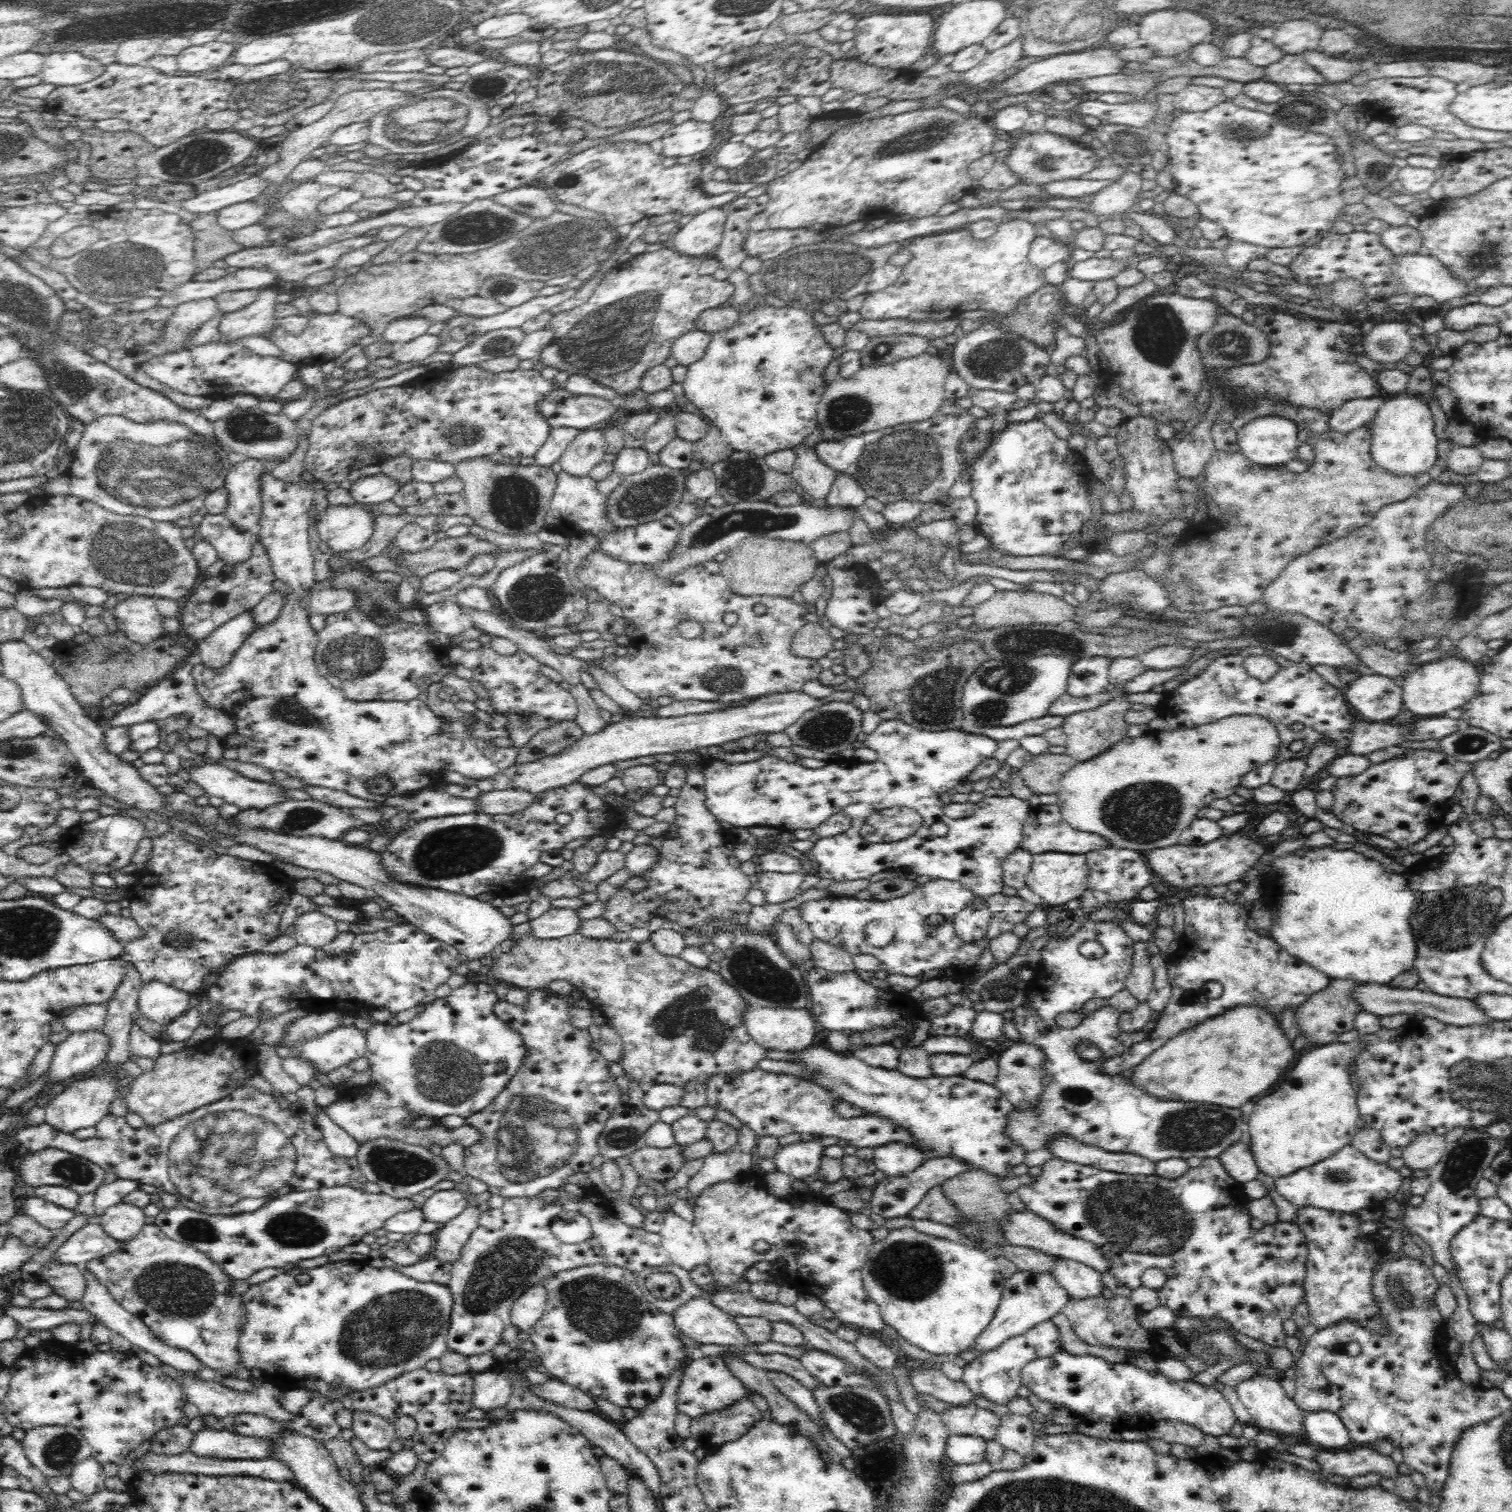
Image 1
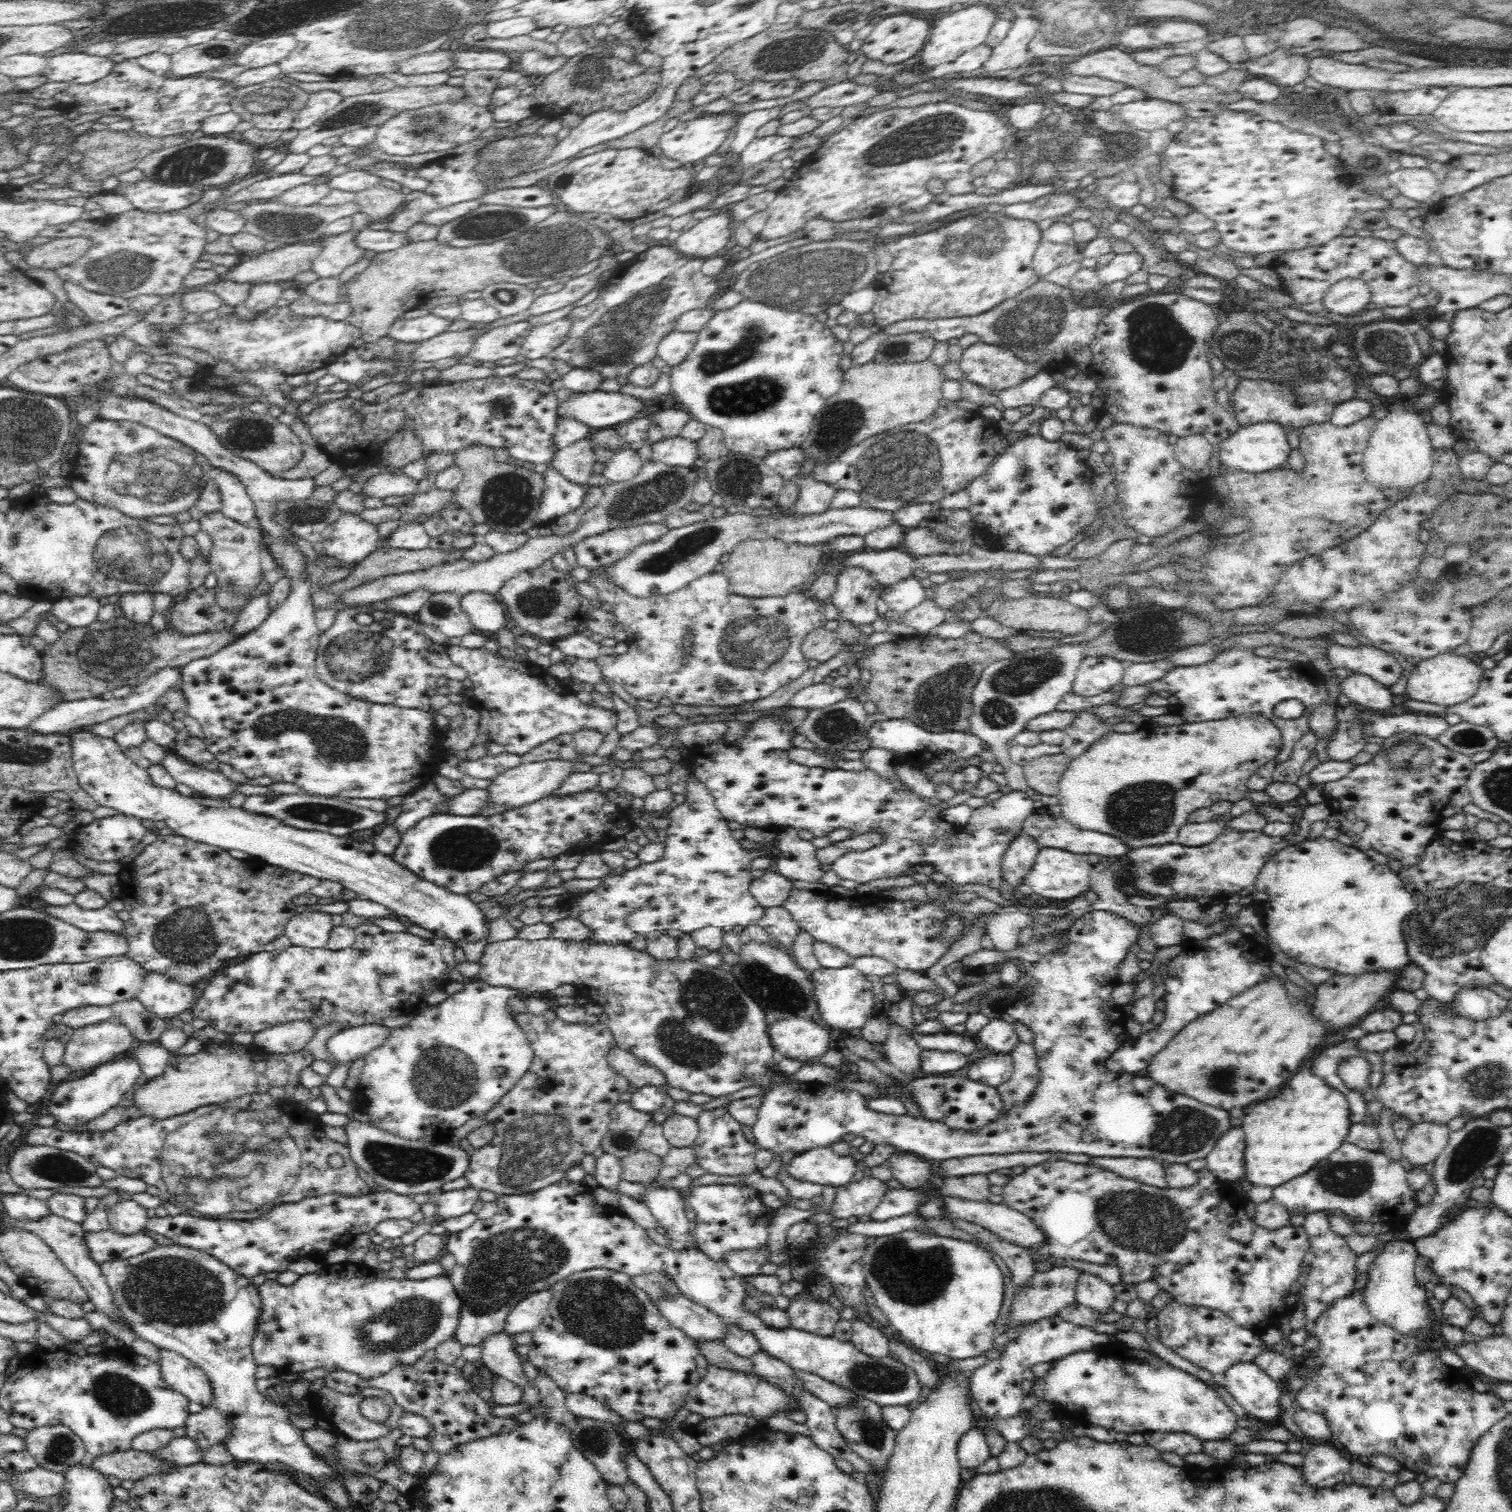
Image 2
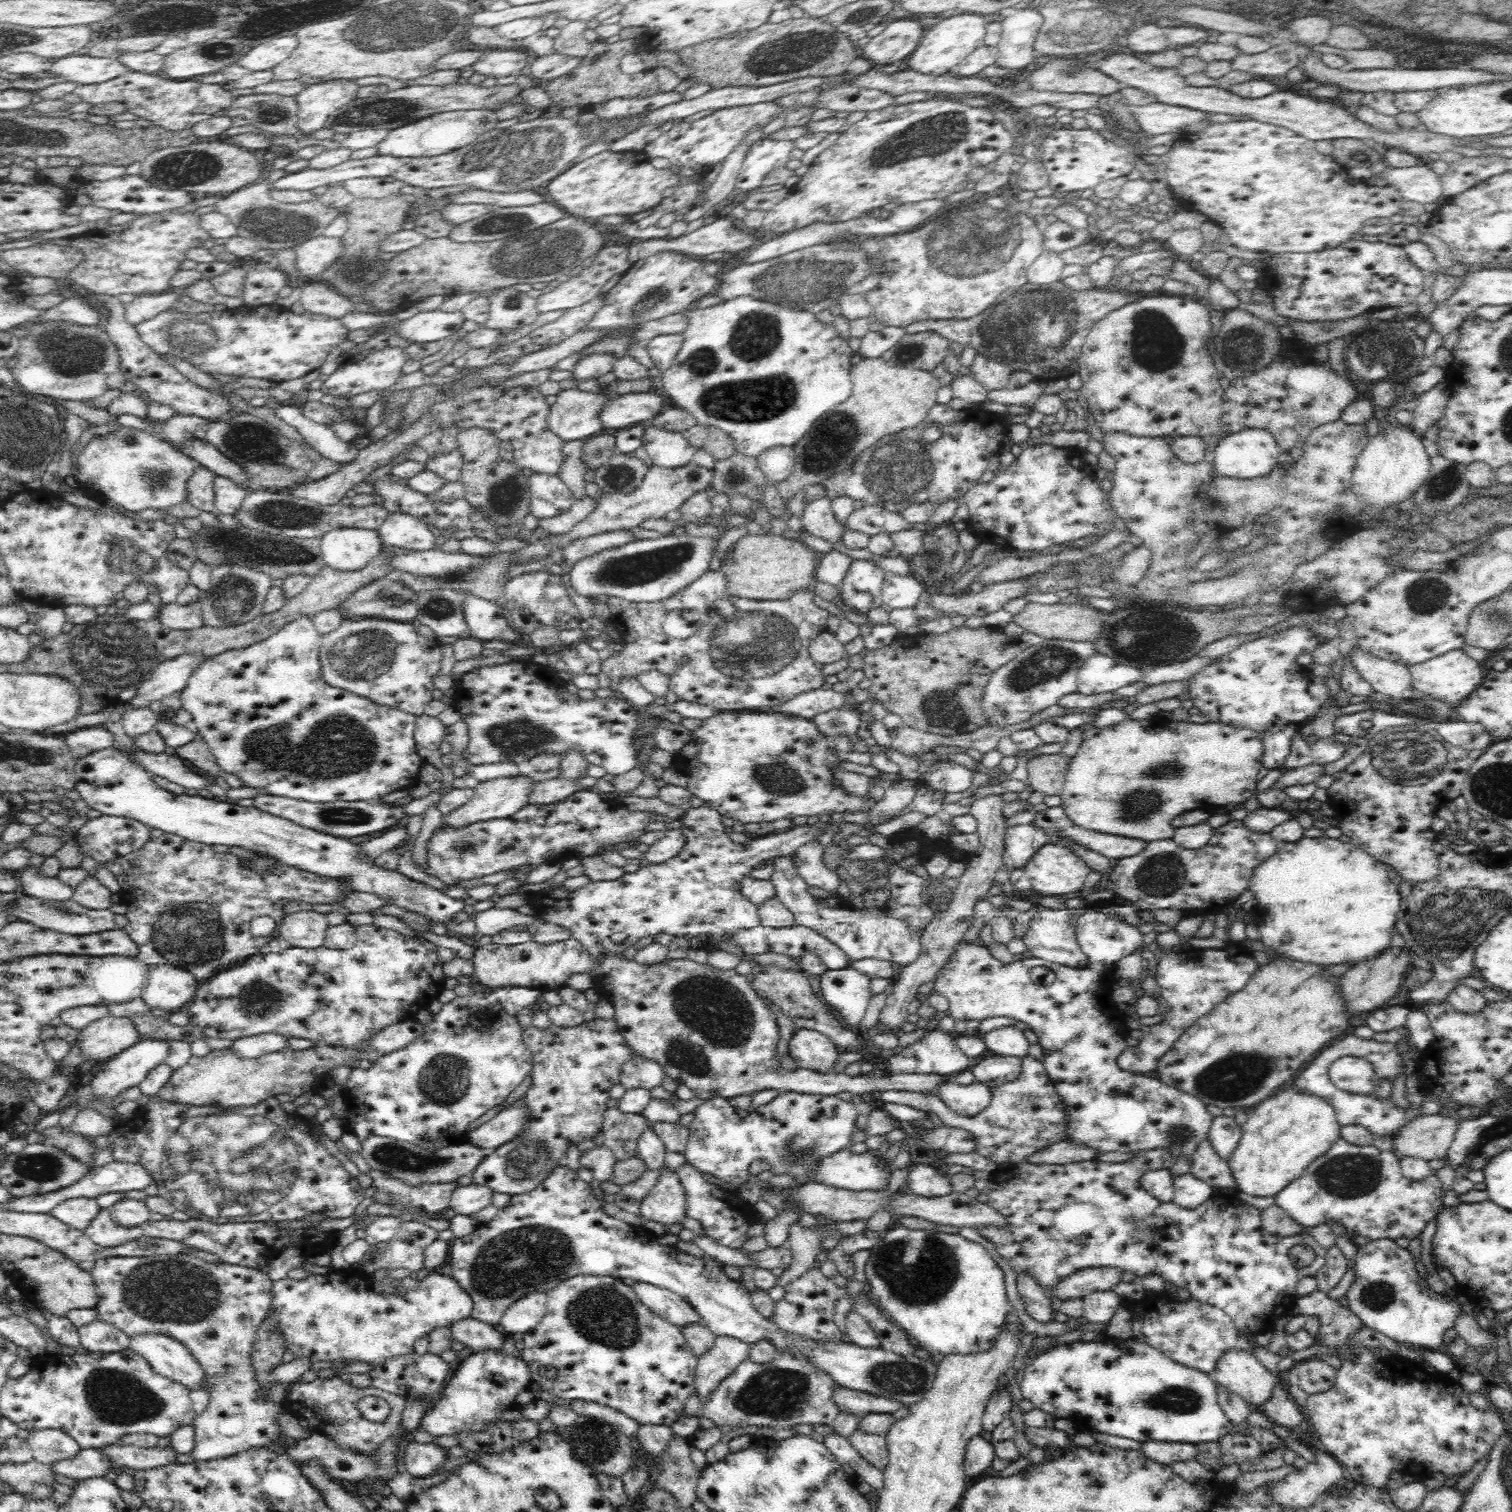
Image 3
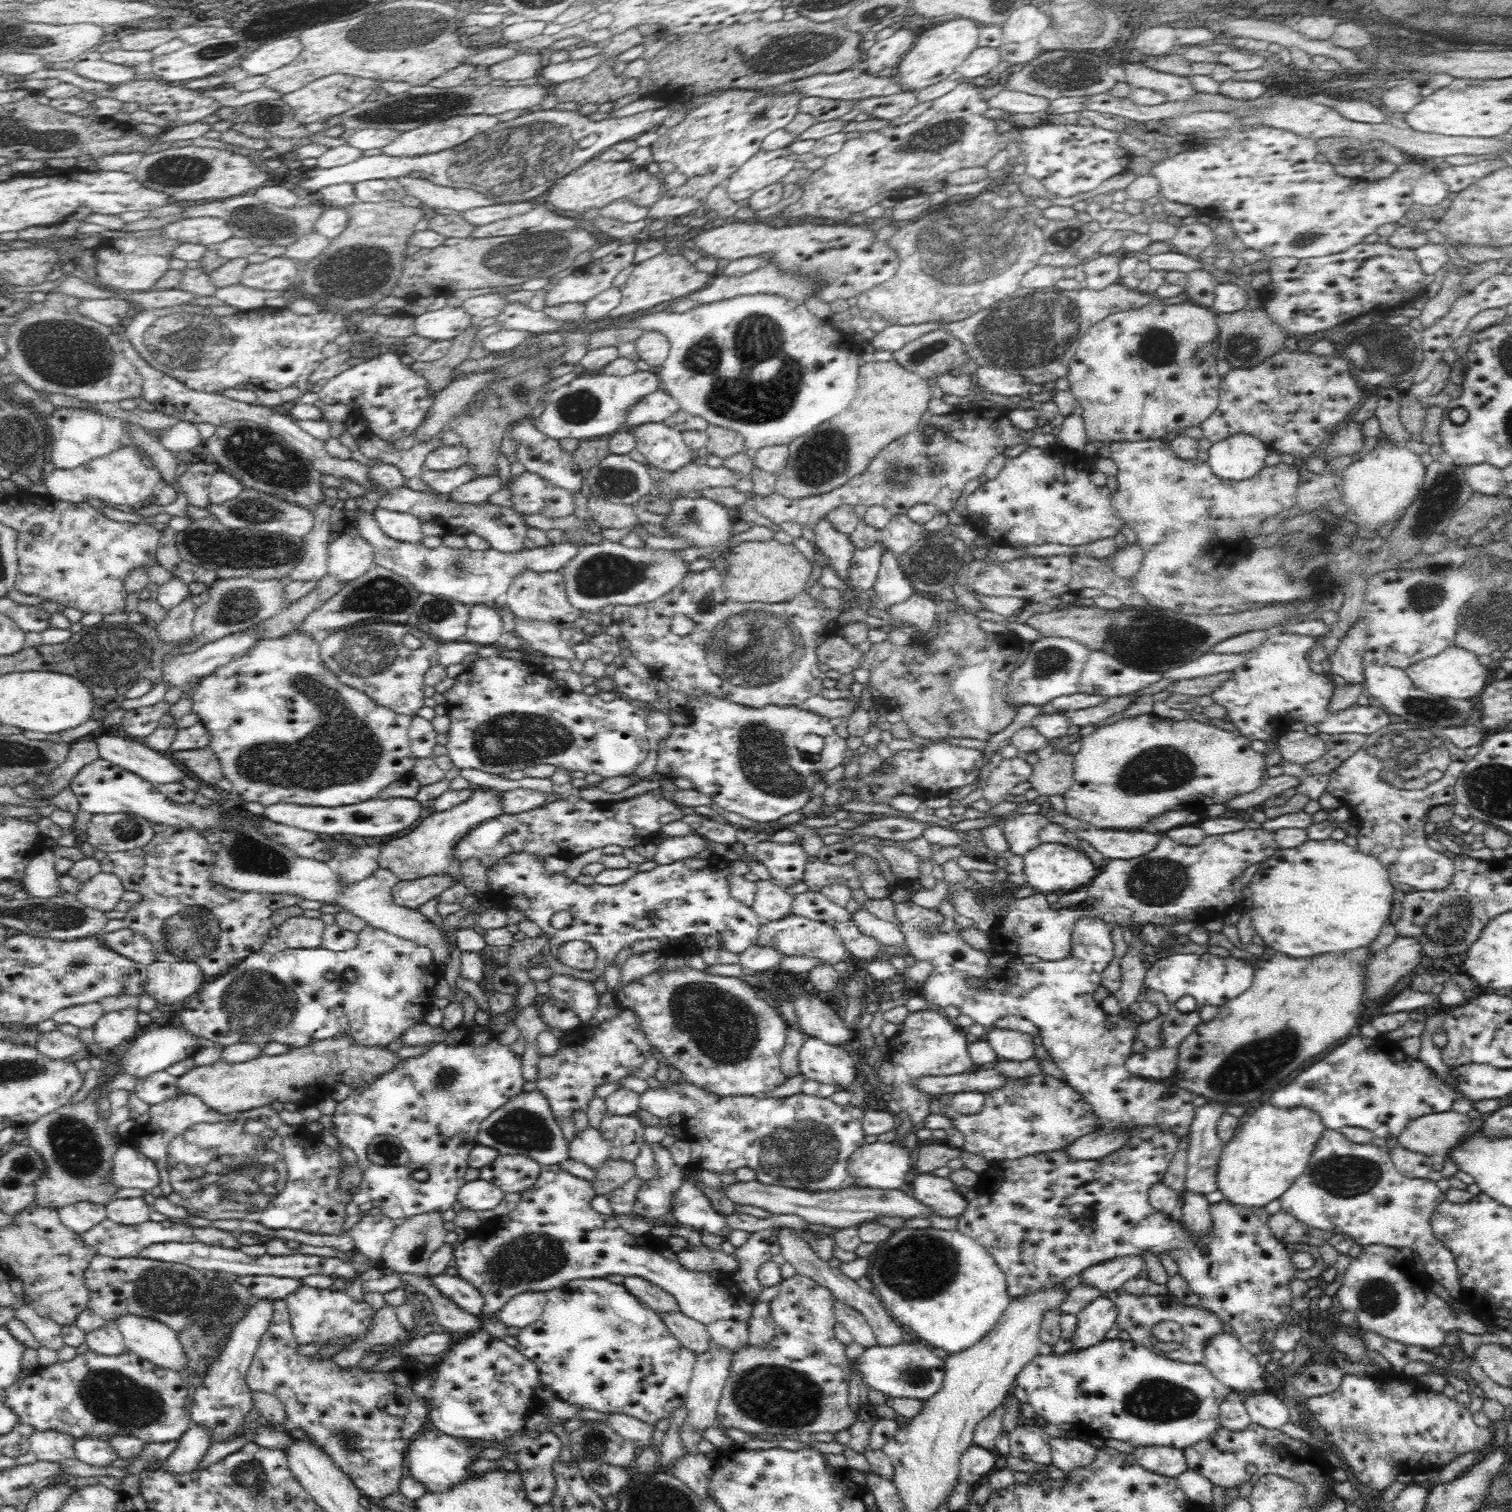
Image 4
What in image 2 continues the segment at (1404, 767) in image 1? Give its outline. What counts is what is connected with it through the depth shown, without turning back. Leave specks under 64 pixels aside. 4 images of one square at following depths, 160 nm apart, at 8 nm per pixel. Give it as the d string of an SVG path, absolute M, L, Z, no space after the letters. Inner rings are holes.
M1404 732L1392 736L1394 742L1386 740L1374 758L1370 758L1366 764L1354 765L1344 778L1327 782L1321 791L1324 802L1339 824L1340 834L1350 836L1356 848L1372 848L1398 860L1404 868L1414 868L1424 858L1426 848L1440 831L1442 810L1448 806L1452 795L1465 784L1475 764L1484 762L1491 754L1490 751L1482 751L1466 756L1448 750L1436 738L1423 736L1426 746L1414 748L1416 756L1406 756L1402 750L1398 750L1400 744L1406 744L1408 736ZM1406 762L1414 772L1392 770L1406 766Z

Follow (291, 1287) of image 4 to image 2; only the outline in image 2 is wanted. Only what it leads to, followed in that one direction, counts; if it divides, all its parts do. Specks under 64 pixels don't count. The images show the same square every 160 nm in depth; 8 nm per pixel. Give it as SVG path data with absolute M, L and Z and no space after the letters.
M156 1245L152 1250L144 1252L144 1254L139 1254L138 1256L126 1259L126 1260L109 1260L101 1264L101 1272L105 1277L107 1285L110 1287L110 1292L112 1293L112 1299L114 1299L114 1309L116 1309L116 1315L120 1317L120 1322L124 1319L124 1325L132 1330L134 1336L150 1342L150 1344L155 1344L157 1348L166 1348L172 1352L178 1352L184 1355L190 1362L194 1363L198 1368L201 1368L208 1377L210 1381L210 1387L212 1387L212 1402L210 1402L210 1407L214 1407L216 1411L220 1411L220 1415L226 1419L228 1423L228 1436L220 1442L220 1444L228 1451L228 1454L232 1458L238 1461L256 1461L265 1465L267 1463L282 1462L291 1471L297 1471L297 1473L308 1474L320 1482L326 1482L328 1480L334 1480L340 1478L339 1474L336 1474L334 1469L330 1464L322 1458L316 1457L314 1451L304 1443L302 1440L302 1431L297 1426L294 1426L291 1421L291 1411L293 1408L291 1406L286 1406L285 1404L274 1404L269 1400L266 1400L261 1392L257 1389L257 1378L256 1378L256 1359L253 1355L252 1343L253 1338L257 1329L257 1324L259 1323L259 1318L261 1315L262 1299L259 1295L258 1285L252 1282L252 1278L242 1276L232 1271L232 1268L228 1267L228 1264L220 1262L215 1256L210 1256L207 1252L194 1250L193 1248L183 1247L180 1245L174 1246L161 1246Z

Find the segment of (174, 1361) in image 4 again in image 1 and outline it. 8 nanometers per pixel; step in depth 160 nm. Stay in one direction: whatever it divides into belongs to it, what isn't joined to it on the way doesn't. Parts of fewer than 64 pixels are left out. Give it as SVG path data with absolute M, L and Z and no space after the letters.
M181 1372L179 1380L176 1383L180 1385L180 1390L184 1391L186 1400L199 1408L200 1414L210 1413L212 1416L217 1416L218 1418L226 1418L226 1416L248 1413L262 1415L276 1422L290 1423L297 1417L297 1414L288 1412L279 1403L276 1395L280 1390L270 1383L263 1382L253 1392L235 1391L230 1387L222 1385L218 1379L200 1379L197 1377L196 1372Z

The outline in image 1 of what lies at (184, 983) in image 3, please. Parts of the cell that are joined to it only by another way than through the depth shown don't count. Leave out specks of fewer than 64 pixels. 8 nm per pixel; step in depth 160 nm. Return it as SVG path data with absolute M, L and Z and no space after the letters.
M159 980L144 983L139 991L137 1008L142 1015L162 1026L178 1019L190 1008L191 994Z

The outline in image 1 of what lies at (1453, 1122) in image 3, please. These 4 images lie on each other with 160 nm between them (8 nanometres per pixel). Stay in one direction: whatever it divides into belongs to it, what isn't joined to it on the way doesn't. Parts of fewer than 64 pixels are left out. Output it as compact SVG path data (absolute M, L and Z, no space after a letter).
M1422 1134L1403 1147L1405 1166L1412 1170L1424 1170L1434 1166L1442 1158L1446 1148L1444 1135Z

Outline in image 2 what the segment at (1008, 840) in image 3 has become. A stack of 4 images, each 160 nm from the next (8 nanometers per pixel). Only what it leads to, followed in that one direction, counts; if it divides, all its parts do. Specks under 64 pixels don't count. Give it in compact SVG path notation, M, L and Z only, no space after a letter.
M1020 830L1014 840L1009 842L1000 862L1003 880L1011 886L1018 887L1020 881L1034 864L1040 852L1039 844L1034 837Z

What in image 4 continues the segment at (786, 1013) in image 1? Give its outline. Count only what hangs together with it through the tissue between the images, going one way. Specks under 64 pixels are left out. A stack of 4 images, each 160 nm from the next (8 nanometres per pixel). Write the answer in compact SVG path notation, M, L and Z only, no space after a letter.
M806 1038L800 1050L800 1071L808 1080L850 1090L860 1070L861 1063L855 1054L818 1038Z

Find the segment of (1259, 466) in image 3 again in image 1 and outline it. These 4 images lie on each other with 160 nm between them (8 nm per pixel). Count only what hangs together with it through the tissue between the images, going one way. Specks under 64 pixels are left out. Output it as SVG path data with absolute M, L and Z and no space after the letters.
M1274 416L1255 418L1237 430L1235 446L1240 456L1247 458L1258 466L1278 467L1301 455L1302 447L1298 445L1298 429L1291 420Z

